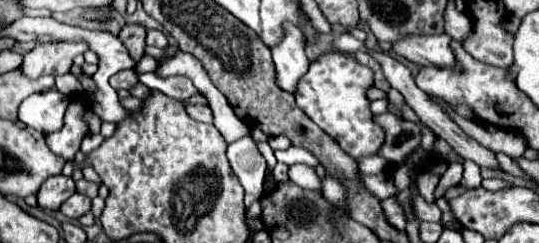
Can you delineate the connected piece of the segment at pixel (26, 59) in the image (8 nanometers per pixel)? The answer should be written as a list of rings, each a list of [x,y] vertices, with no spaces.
[[[53,42],[53,44],[39,44],[31,52],[23,54],[23,62],[17,68],[29,80],[37,80],[45,74],[61,76],[71,70],[73,58],[83,54],[87,46],[83,42]]]

